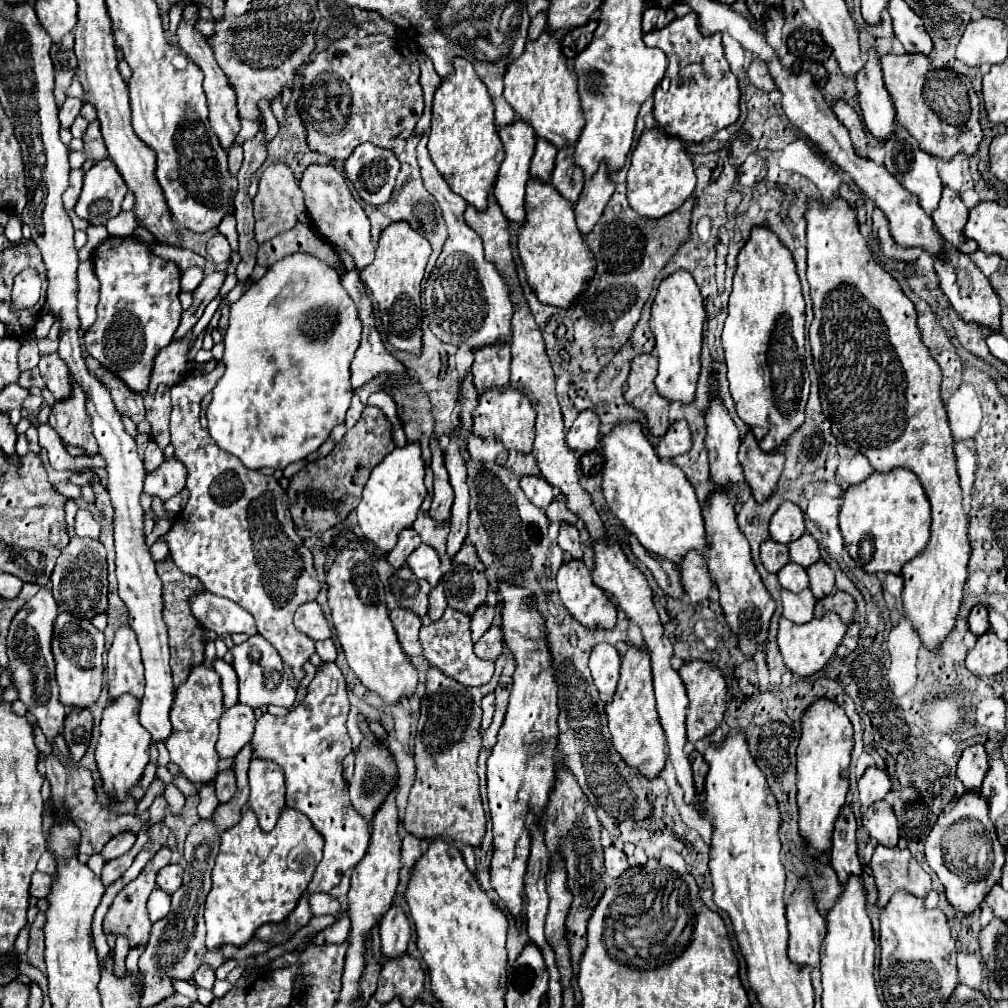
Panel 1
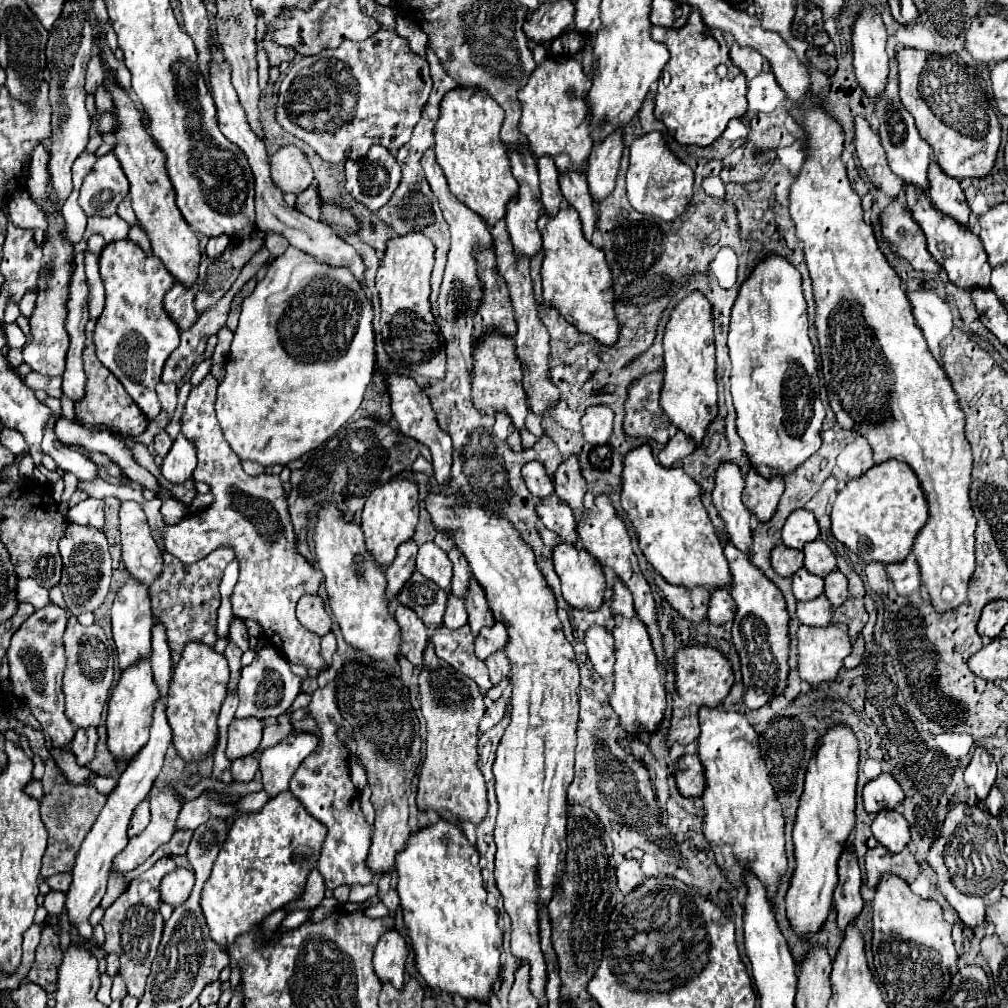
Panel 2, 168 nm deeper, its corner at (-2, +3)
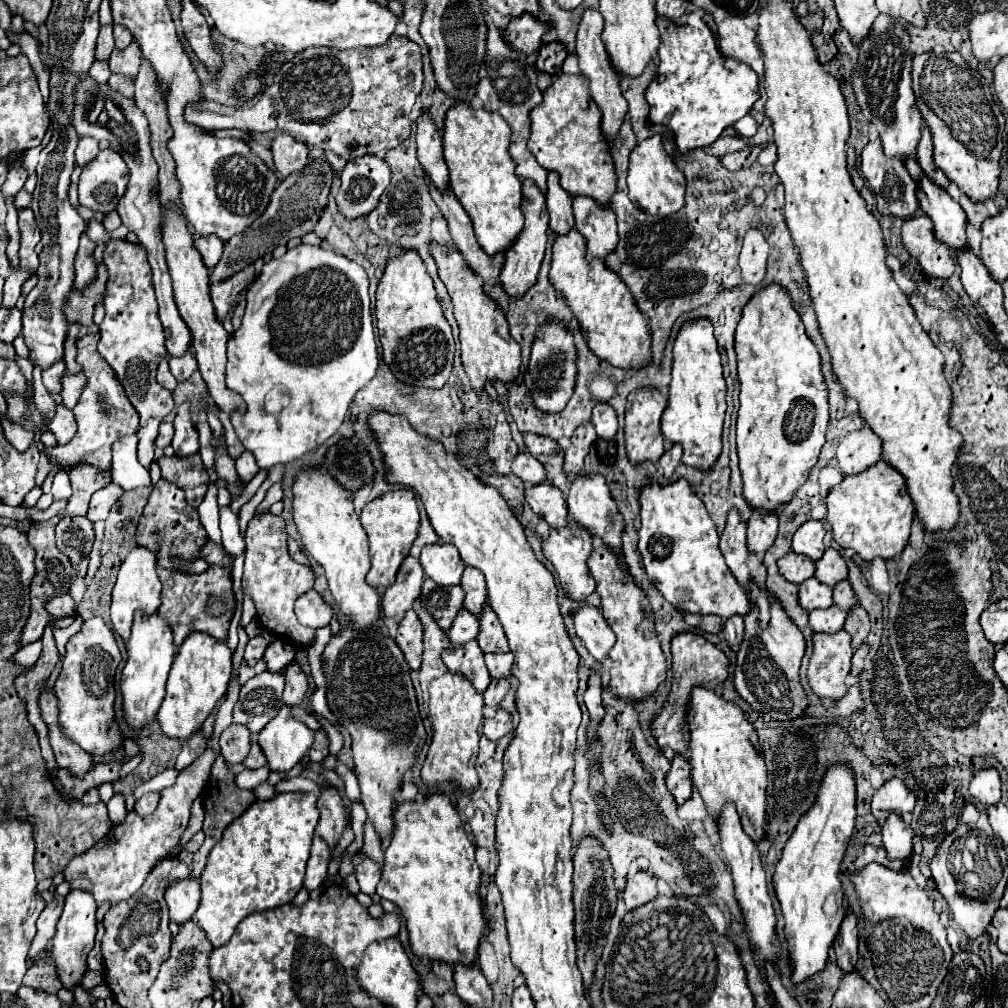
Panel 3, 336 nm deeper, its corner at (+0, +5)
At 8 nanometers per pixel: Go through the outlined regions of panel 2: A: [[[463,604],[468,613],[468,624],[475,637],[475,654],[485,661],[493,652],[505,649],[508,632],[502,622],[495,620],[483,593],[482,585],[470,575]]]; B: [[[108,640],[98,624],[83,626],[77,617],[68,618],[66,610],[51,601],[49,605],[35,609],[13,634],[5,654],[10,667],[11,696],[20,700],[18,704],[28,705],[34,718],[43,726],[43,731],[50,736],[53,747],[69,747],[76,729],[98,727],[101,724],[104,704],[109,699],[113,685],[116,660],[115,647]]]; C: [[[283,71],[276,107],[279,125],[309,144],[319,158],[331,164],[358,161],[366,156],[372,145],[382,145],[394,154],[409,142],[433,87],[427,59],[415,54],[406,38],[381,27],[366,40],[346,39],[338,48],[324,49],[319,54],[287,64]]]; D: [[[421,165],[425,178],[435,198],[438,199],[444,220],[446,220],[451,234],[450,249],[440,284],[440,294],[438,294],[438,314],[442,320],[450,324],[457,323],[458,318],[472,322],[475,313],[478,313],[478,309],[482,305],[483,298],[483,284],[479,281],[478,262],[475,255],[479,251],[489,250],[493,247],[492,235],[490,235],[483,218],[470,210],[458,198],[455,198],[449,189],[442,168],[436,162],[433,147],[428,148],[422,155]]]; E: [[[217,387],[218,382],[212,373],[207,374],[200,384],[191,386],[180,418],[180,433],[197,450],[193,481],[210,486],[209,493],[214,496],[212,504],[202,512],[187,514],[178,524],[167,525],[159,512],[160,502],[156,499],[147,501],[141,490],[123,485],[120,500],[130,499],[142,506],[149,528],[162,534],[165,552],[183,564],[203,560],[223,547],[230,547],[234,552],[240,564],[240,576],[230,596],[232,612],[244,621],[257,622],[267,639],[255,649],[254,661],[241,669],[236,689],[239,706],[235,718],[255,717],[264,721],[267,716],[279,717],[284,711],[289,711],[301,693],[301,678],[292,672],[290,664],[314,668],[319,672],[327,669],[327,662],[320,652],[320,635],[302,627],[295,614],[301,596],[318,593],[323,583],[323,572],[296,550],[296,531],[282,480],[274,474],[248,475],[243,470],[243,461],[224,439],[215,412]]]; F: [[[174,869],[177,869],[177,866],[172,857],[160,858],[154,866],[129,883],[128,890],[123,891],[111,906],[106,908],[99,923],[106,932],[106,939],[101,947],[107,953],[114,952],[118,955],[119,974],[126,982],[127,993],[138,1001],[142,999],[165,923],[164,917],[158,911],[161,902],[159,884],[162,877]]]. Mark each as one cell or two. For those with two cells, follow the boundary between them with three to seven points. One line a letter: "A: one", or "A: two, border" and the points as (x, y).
A: two, border (495, 620), (490, 625), (481, 628), (476, 636)
B: two, border (69, 618), (62, 636), (65, 666), (61, 692), (64, 713), (76, 728)
C: one
D: one
E: two, border (267, 641), (279, 652), (290, 663)
F: one

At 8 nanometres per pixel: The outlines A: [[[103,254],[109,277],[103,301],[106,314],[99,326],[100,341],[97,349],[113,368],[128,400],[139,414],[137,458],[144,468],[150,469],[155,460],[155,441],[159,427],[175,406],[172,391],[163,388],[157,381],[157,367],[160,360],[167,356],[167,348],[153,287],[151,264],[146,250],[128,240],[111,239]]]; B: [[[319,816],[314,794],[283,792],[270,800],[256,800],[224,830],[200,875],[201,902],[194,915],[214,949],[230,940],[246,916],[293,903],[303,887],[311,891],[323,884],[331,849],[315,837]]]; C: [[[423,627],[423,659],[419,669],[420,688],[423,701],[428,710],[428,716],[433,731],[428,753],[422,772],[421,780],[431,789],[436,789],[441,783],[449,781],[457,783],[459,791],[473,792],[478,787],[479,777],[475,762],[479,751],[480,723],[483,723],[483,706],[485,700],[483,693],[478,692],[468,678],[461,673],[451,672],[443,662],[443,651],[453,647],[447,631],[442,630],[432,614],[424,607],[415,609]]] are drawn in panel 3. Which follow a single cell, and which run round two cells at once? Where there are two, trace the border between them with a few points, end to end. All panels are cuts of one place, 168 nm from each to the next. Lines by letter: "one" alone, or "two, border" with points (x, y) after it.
A: one
B: two, border (315, 837), (311, 842), (310, 853), (306, 860), (303, 886)
C: one

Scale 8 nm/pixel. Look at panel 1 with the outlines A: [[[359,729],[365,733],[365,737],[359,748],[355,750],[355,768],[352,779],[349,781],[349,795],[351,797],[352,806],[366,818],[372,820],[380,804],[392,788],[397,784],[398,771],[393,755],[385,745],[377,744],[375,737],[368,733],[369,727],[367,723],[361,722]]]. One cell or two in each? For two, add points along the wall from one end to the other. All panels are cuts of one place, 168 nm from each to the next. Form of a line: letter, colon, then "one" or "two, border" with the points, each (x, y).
A: one

